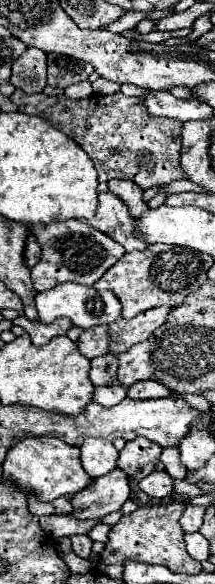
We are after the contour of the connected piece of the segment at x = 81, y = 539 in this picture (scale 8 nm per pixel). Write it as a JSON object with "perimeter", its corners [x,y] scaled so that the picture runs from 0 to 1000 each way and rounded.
{"perimeter":[[[353,914],[353,918],[326,918],[326,928],[335,928],[335,942],[372,952],[372,955],[409,955],[419,952],[419,938],[428,938],[428,925],[400,918],[400,914]]]}

